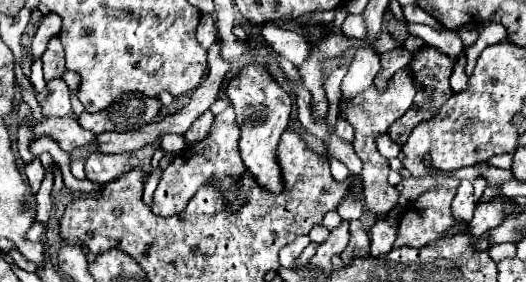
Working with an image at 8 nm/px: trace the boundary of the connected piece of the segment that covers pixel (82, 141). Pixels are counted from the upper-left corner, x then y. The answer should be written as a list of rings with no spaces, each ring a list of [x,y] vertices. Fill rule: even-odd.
[[[72,115],[50,117],[50,119],[44,119],[42,123],[34,121],[34,133],[36,133],[36,137],[46,133],[48,137],[52,137],[68,153],[78,149],[78,147],[86,147],[90,143],[96,143],[96,135],[86,131],[78,123],[78,119],[74,119]]]

